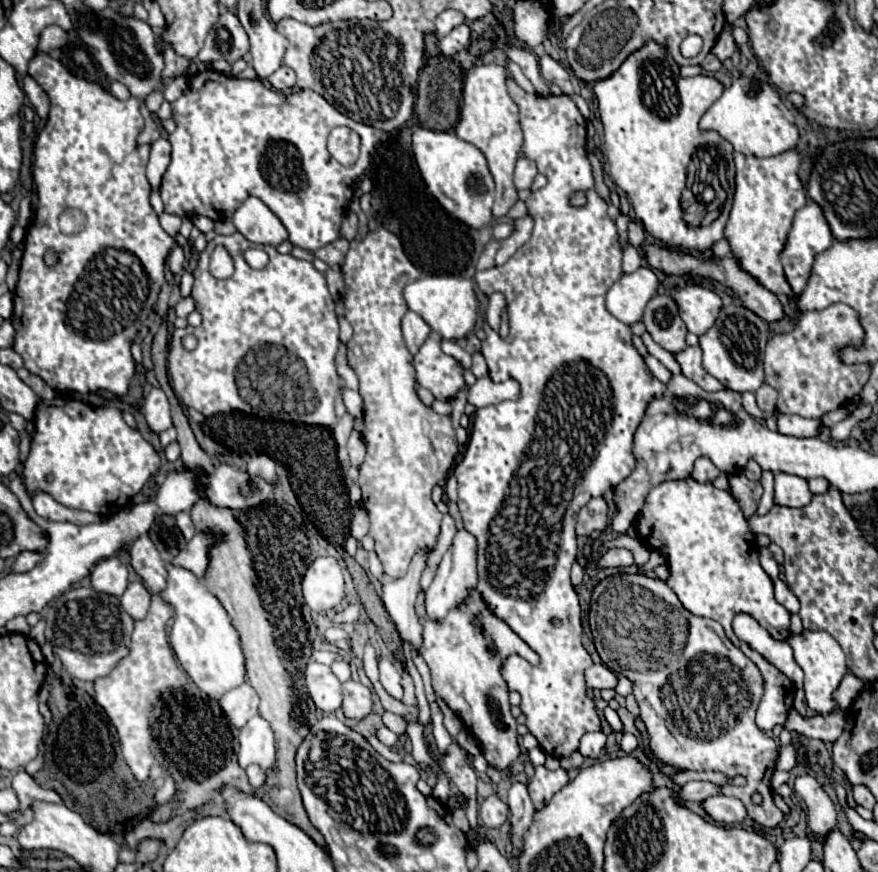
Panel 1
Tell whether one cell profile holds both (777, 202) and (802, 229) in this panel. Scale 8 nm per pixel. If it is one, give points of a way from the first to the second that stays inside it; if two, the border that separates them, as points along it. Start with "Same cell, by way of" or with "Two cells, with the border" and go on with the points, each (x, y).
Two cells, with the border (794, 295), (790, 282), (786, 279), (780, 255), (786, 246), (795, 214), (806, 205), (808, 199)

